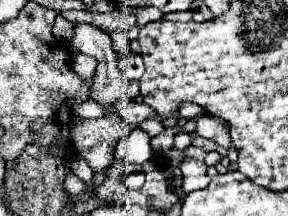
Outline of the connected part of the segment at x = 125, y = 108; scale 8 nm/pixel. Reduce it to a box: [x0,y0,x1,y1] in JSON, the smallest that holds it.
[117,98,157,128]

